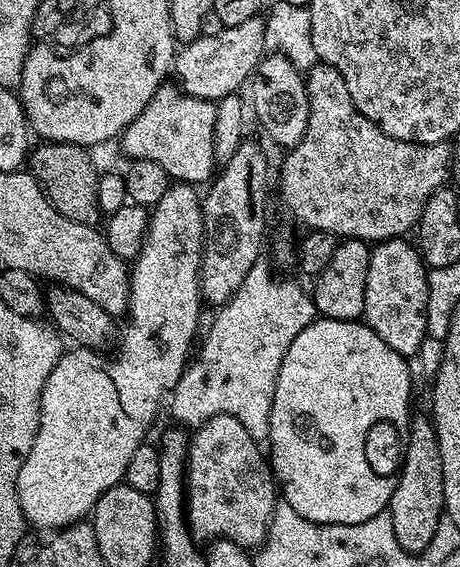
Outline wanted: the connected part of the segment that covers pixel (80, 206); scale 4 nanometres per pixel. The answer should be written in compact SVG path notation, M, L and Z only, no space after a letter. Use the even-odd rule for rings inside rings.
M73 143L39 144L41 147L31 152L30 171L40 183L48 200L62 213L62 217L70 217L70 221L78 221L87 227L96 227L101 222L100 194L98 181L100 175L92 164L92 159L87 150ZM32 163L32 167L31 167ZM100 219L100 220L99 220Z

